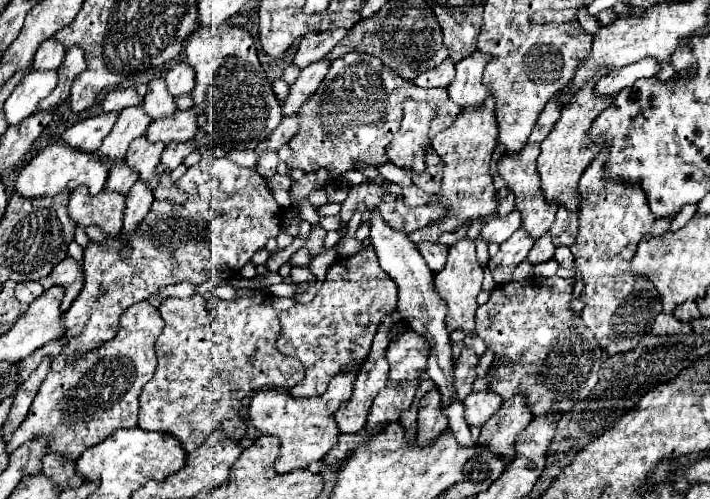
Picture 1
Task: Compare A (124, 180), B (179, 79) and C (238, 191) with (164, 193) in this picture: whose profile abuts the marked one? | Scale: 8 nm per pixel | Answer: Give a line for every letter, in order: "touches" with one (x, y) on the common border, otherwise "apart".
A: apart
B: apart
C: touches (175, 201)

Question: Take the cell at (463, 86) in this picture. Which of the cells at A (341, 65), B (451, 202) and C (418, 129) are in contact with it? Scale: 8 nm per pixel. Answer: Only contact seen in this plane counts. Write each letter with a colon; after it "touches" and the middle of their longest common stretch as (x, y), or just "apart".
A: touches (452, 100)
B: touches (476, 104)
C: apart

